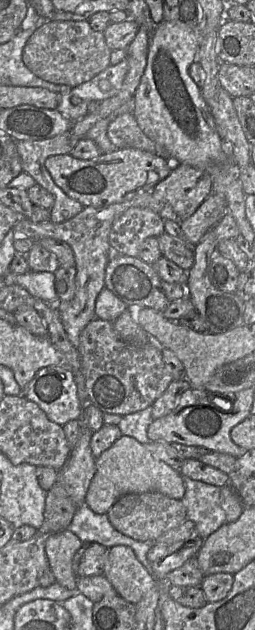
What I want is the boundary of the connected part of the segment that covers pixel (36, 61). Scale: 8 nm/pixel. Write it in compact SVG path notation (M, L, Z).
M87 20L45 21L28 39L22 60L39 78L73 88L91 80L109 67L111 53L103 32L93 30Z

